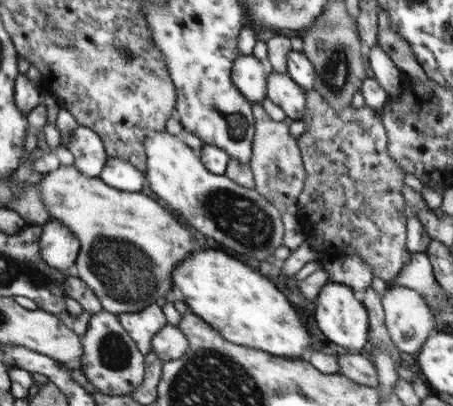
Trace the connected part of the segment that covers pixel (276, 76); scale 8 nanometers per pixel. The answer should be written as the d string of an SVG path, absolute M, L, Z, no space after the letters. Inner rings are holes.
M268 70L266 99L280 106L286 116L301 122L305 112L306 91L299 86L287 73Z

